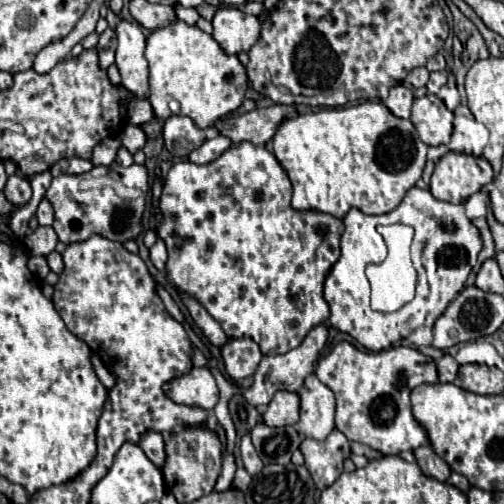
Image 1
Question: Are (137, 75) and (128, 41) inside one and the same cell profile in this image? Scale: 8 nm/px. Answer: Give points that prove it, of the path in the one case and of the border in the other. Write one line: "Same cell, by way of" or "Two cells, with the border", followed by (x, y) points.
Same cell, by way of (132, 59)

